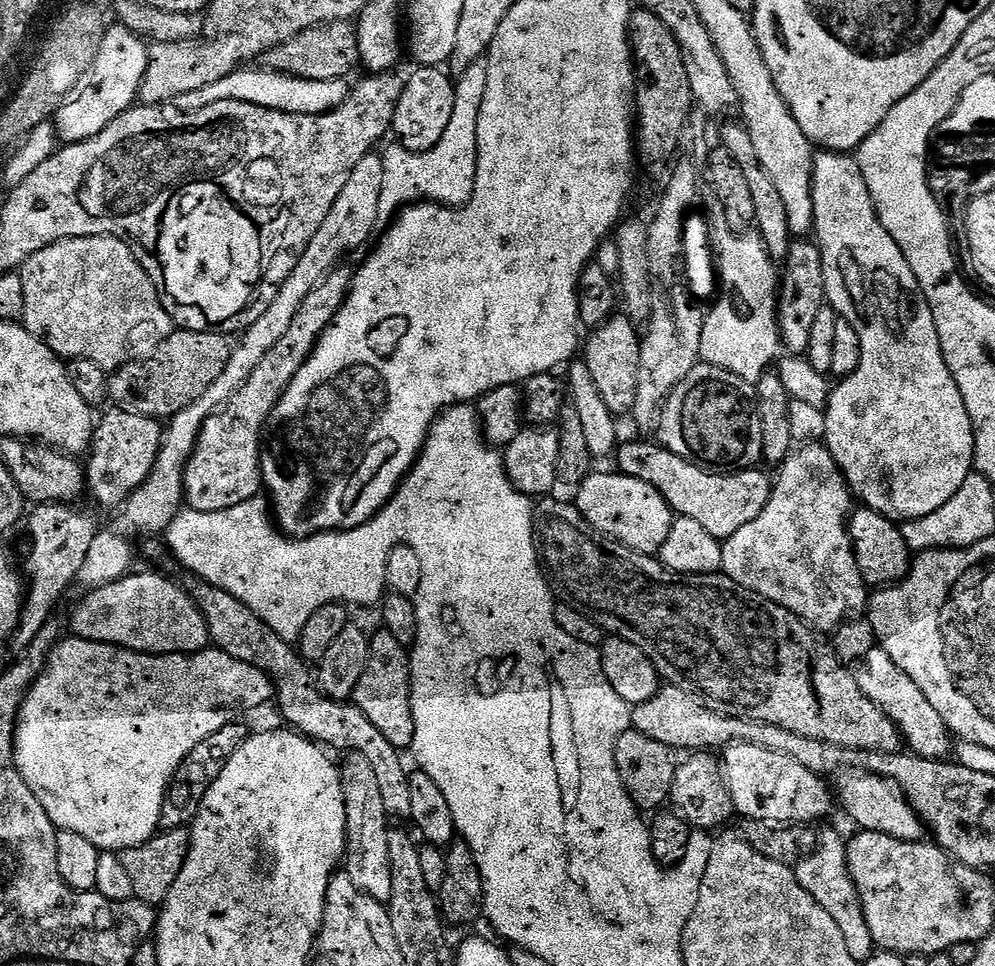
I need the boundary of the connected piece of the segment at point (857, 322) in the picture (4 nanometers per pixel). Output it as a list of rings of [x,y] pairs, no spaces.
[[[820,150],[812,161],[812,197],[814,198],[814,239],[820,245],[822,254],[822,274],[826,282],[825,301],[836,311],[841,320],[850,322],[854,330],[858,330],[858,338],[862,342],[862,362],[858,362],[858,370],[854,374],[843,377],[840,384],[828,393],[828,406],[823,409],[826,430],[822,443],[830,450],[834,462],[842,470],[853,497],[863,507],[872,508],[878,514],[888,516],[897,522],[926,518],[939,507],[945,506],[953,498],[968,475],[974,472],[976,463],[976,435],[970,414],[966,410],[966,402],[962,398],[962,390],[958,390],[958,382],[954,382],[954,374],[950,374],[950,366],[946,366],[946,358],[942,354],[942,342],[938,338],[938,326],[934,326],[934,314],[930,310],[930,302],[926,302],[926,294],[922,294],[922,286],[918,278],[914,278],[914,270],[910,270],[910,262],[906,262],[906,254],[898,250],[898,242],[890,238],[890,230],[882,226],[876,213],[874,202],[870,198],[870,190],[866,186],[866,178],[862,178],[862,170],[858,166],[855,155],[846,152],[829,152]]]

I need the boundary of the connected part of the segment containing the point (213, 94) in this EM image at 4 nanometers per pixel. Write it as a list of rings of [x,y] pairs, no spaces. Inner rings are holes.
[[[237,70],[231,72],[222,82],[214,82],[214,86],[206,86],[206,90],[194,90],[194,94],[182,94],[174,101],[175,107],[183,112],[202,110],[214,102],[237,100],[254,106],[262,106],[279,112],[289,112],[295,116],[317,116],[323,112],[331,112],[333,107],[344,102],[349,91],[348,80],[331,80],[330,82],[314,82],[287,76],[281,72],[248,72],[252,70]]]

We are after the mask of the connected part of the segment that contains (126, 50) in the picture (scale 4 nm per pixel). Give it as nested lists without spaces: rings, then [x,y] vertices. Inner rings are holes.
[[[116,22],[106,28],[99,51],[100,60],[96,63],[92,84],[79,89],[75,95],[65,100],[54,117],[57,137],[64,144],[77,144],[86,138],[94,138],[94,134],[102,134],[102,130],[106,130],[114,118],[137,103],[140,83],[148,69],[148,48],[145,41]]]

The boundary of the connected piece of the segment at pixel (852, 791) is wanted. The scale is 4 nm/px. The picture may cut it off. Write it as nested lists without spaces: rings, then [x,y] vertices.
[[[849,771],[841,775],[840,792],[838,788],[838,804],[857,825],[857,829],[866,832],[881,832],[899,840],[923,841],[926,836],[924,823],[920,815],[910,806],[907,796],[892,780],[875,776],[869,772]]]

